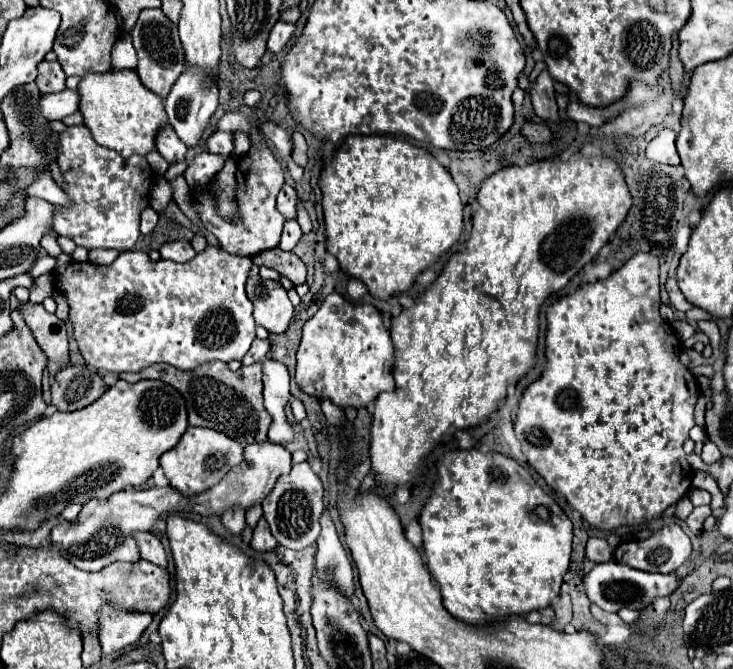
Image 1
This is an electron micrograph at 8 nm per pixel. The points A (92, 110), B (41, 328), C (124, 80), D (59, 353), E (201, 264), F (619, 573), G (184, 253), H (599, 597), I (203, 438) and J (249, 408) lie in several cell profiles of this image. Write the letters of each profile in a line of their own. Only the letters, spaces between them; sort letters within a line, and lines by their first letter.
A C
B D
E
F H
G
I
J

